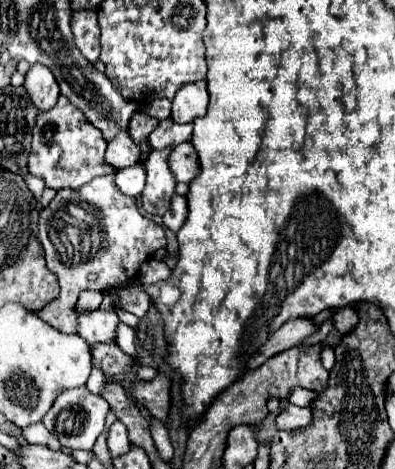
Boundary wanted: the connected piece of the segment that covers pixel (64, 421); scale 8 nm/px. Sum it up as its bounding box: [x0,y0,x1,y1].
[43,387,109,451]

